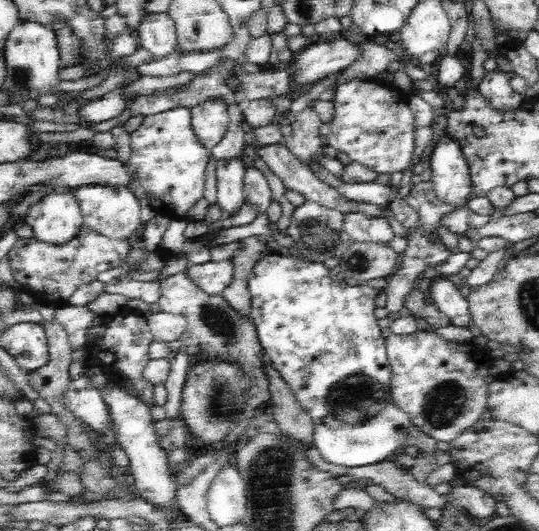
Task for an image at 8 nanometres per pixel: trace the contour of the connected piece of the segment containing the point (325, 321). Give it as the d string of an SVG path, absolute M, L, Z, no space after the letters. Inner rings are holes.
M271 252L263 255L255 263L251 274L248 276L248 289L251 293L249 310L250 315L255 319L258 337L264 351L266 352L269 364L279 373L279 377L287 383L295 400L305 409L305 412L312 418L315 425L313 448L320 453L320 458L330 466L347 468L375 466L381 462L390 460L395 455L398 447L405 445L405 428L412 424L407 413L403 412L394 402L390 391L391 369L388 354L386 353L386 338L381 335L379 327L380 311L375 305L375 298L379 294L385 294L386 288L372 288L366 285L349 286L345 281L335 281L329 277L329 269L322 262L312 260L303 262L293 253L290 256L282 256Z

